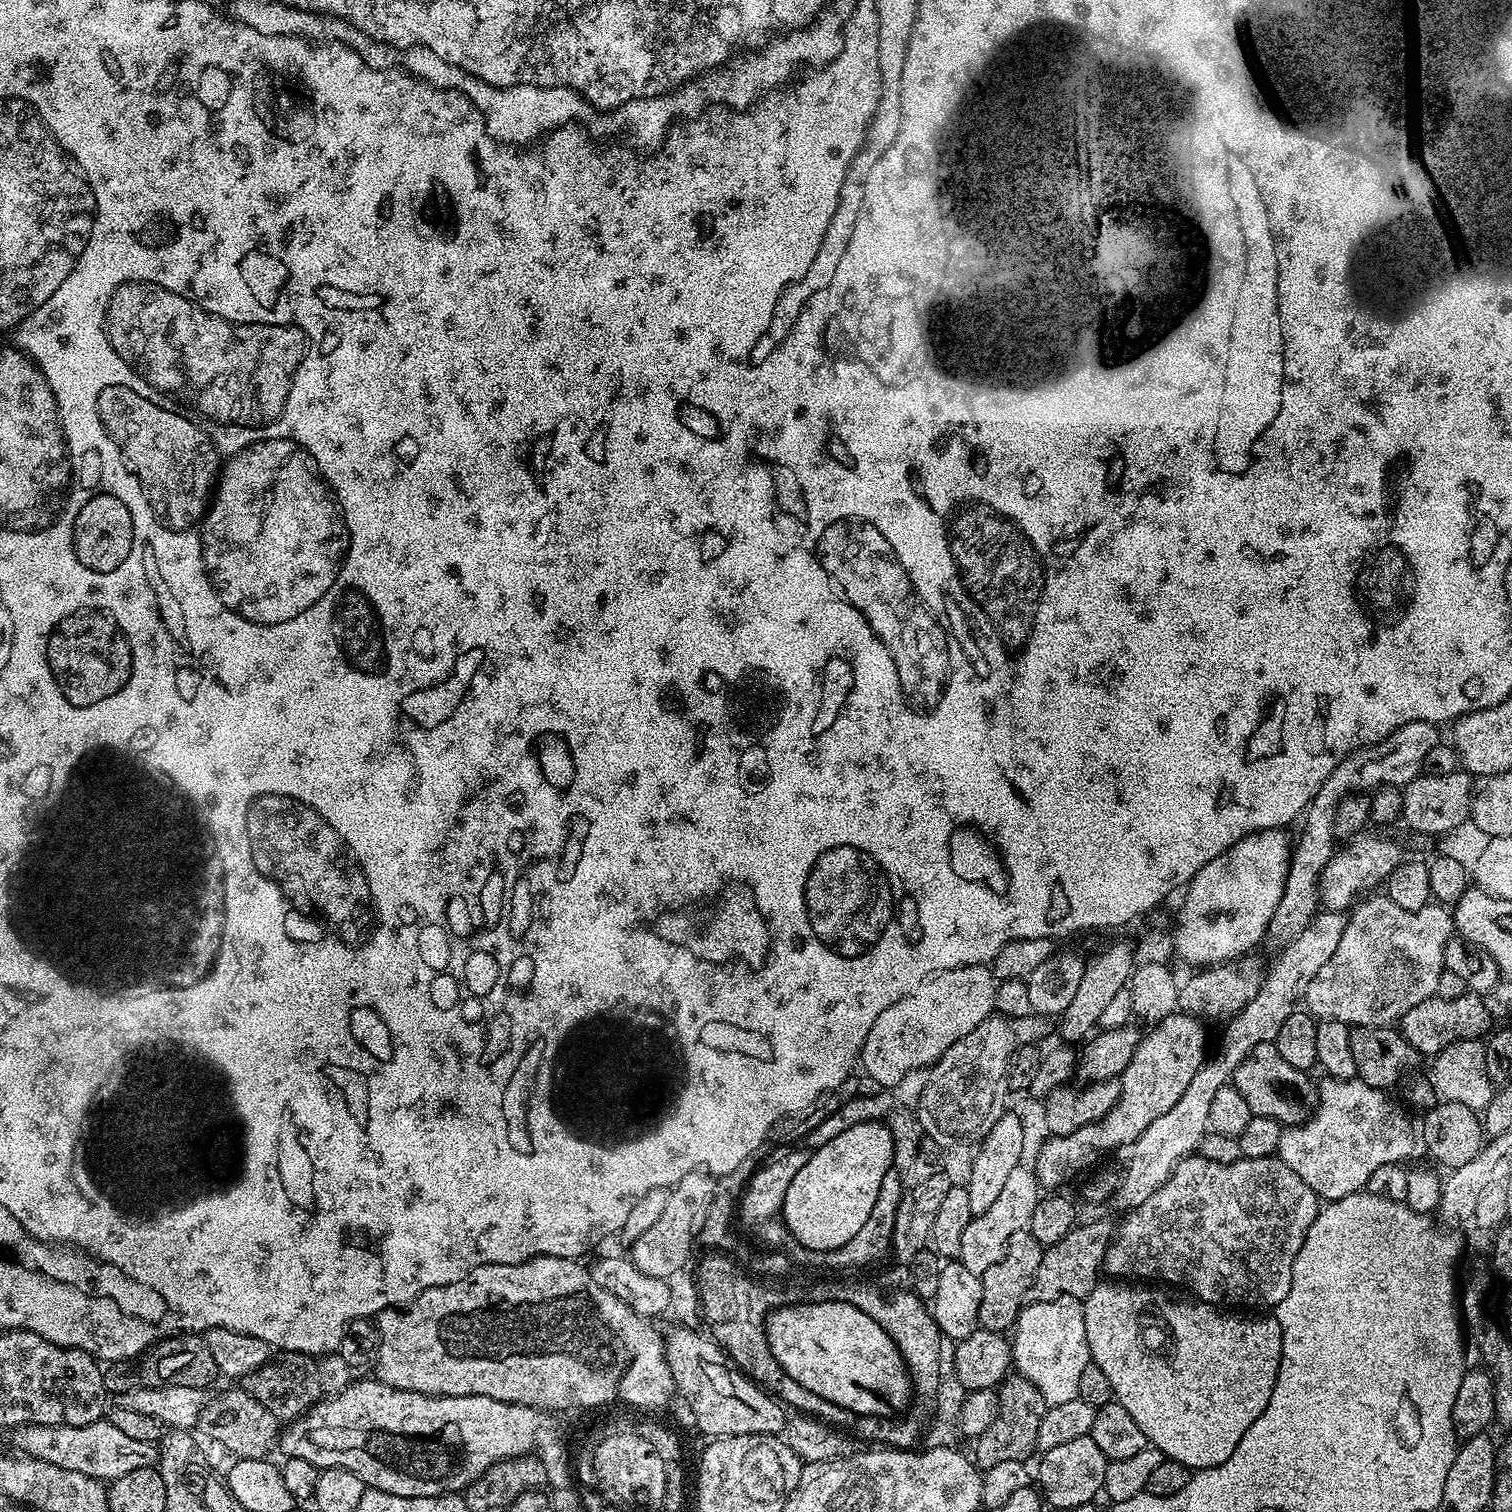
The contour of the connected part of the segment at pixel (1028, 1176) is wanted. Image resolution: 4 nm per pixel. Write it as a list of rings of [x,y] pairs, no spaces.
[[[1021,1166],[1015,1168],[1008,1177],[1002,1190],[998,1193],[998,1198],[981,1216],[973,1216],[971,1222],[966,1226],[962,1233],[961,1252],[959,1254],[959,1263],[970,1270],[970,1274],[983,1276],[994,1262],[998,1262],[1004,1256],[1006,1246],[1014,1234],[1027,1229],[1030,1218],[1034,1210],[1040,1205],[1042,1199],[1042,1185],[1036,1178],[1035,1171],[1031,1167]]]

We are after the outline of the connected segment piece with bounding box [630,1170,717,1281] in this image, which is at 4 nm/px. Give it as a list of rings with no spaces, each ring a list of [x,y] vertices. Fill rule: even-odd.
[[[697,1170],[686,1174],[678,1183],[673,1184],[666,1202],[666,1210],[650,1230],[630,1245],[630,1259],[634,1267],[643,1274],[667,1281],[675,1272],[684,1268],[684,1263],[692,1256],[692,1247],[697,1247],[698,1237],[706,1222],[706,1210],[714,1198],[717,1177],[711,1172]]]

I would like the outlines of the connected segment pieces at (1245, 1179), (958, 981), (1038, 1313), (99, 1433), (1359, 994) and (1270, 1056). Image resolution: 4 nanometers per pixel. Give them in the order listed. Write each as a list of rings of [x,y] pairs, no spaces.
[[[1193,1154],[1180,1161],[1179,1166],[1170,1174],[1170,1178],[1166,1178],[1162,1187],[1154,1190],[1154,1194],[1150,1194],[1150,1198],[1146,1198],[1146,1202],[1142,1202],[1142,1206],[1131,1209],[1121,1219],[1125,1220],[1118,1224],[1112,1237],[1112,1243],[1108,1246],[1108,1252],[1104,1255],[1103,1271],[1107,1275],[1109,1272],[1112,1275],[1109,1277],[1112,1278],[1141,1276],[1144,1279],[1141,1281],[1144,1282],[1165,1280],[1168,1284],[1189,1288],[1196,1295],[1193,1297],[1197,1301],[1213,1306],[1231,1306],[1236,1310],[1272,1310],[1282,1302],[1282,1298],[1286,1298],[1286,1294],[1290,1294],[1292,1275],[1294,1274],[1294,1258],[1298,1258],[1298,1250],[1302,1250],[1302,1242],[1321,1207],[1321,1201],[1314,1194],[1314,1190],[1310,1190],[1310,1186],[1306,1186],[1306,1182],[1302,1182],[1302,1178],[1294,1170],[1290,1170],[1290,1166],[1286,1166],[1286,1162],[1282,1162],[1279,1155],[1267,1156],[1266,1158],[1245,1156],[1229,1164],[1223,1164],[1220,1161],[1211,1161],[1210,1158]]]
[[[983,964],[937,972],[878,1014],[860,1047],[859,1067],[868,1071],[876,1086],[892,1090],[904,1075],[935,1064],[958,1038],[966,1038],[974,1026],[993,1015],[997,991],[998,981],[991,967]]]
[[[1065,1298],[1054,1303],[1025,1305],[1015,1322],[1011,1346],[1015,1369],[1028,1381],[1038,1386],[1039,1392],[1049,1407],[1079,1399],[1077,1394],[1079,1377],[1091,1363],[1089,1342],[1086,1339],[1084,1307],[1079,1301]]]
[[[107,1419],[95,1420],[86,1426],[66,1426],[55,1424],[20,1424],[11,1429],[13,1449],[23,1455],[32,1456],[42,1462],[50,1462],[54,1466],[62,1466],[62,1470],[74,1470],[78,1474],[86,1474],[95,1480],[111,1482],[122,1478],[122,1474],[130,1474],[130,1470],[151,1468],[157,1463],[158,1448],[156,1444],[137,1442],[127,1434],[121,1434]]]
[[[1384,894],[1374,897],[1373,900],[1363,900],[1361,899],[1351,909],[1348,916],[1348,925],[1346,926],[1346,930],[1342,930],[1342,939],[1338,941],[1338,946],[1334,949],[1334,954],[1318,970],[1318,974],[1314,974],[1314,978],[1310,982],[1310,986],[1305,990],[1302,1000],[1305,1005],[1308,1003],[1306,1005],[1307,1011],[1313,1017],[1323,1020],[1337,1020],[1352,1028],[1383,1028],[1391,1025],[1393,1021],[1403,1016],[1406,1009],[1412,1008],[1418,1002],[1427,1000],[1429,996],[1435,996],[1441,991],[1440,975],[1445,975],[1446,972],[1444,966],[1444,943],[1452,939],[1454,935],[1454,920],[1450,915],[1449,909],[1436,902],[1429,902],[1425,908],[1415,912],[1414,910],[1402,910],[1402,906],[1394,906],[1394,902],[1390,902],[1387,895]]]
[[[1269,1042],[1254,1046],[1250,1054],[1234,1070],[1231,1083],[1246,1098],[1246,1106],[1250,1106],[1253,1116],[1274,1118],[1285,1126],[1303,1123],[1316,1107],[1317,1089],[1308,1081],[1308,1072],[1300,1072],[1290,1062],[1284,1061],[1278,1054],[1275,1043]]]

